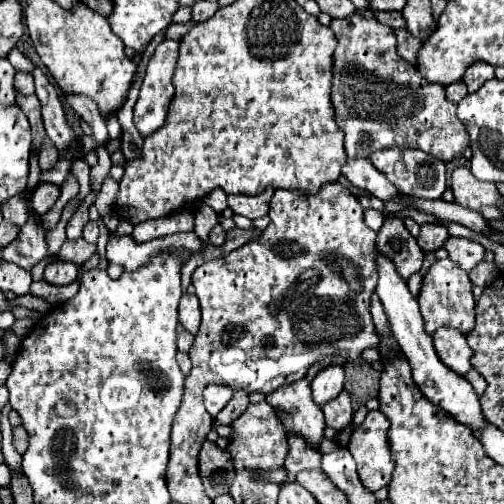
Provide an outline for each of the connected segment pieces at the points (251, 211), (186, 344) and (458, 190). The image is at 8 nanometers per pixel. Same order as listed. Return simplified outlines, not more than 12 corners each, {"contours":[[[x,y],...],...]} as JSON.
{"contours":[[[273,192],[227,196],[233,214],[255,220],[267,214]],[[177,326],[177,350],[187,352],[193,344],[193,334]],[[467,166],[451,174],[455,202],[481,210],[503,204],[493,182],[479,182]]]}

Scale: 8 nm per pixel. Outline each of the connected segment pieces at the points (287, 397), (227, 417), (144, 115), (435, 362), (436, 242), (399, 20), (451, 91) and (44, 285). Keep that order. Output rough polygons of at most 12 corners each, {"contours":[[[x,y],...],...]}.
{"contours":[[[307,378],[279,386],[267,402],[287,434],[319,448],[325,420]],[[235,390],[227,406],[215,416],[231,424],[249,406],[249,392]],[[163,40],[133,109],[141,136],[165,124],[179,42]],[[377,254],[377,296],[423,394],[475,430],[473,386],[437,356],[417,300]],[[423,224],[417,244],[437,252],[449,234],[441,224]],[[375,12],[375,18],[395,30],[405,28],[401,12]],[[453,82],[447,90],[447,100],[461,102],[467,96],[463,82]],[[41,280],[31,284],[31,294],[53,306],[67,302],[79,290],[79,282],[53,286]]]}

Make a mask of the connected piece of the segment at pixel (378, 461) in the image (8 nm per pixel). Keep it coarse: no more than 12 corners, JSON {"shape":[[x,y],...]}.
{"shape":[[381,410],[353,432],[349,452],[369,490],[393,474],[387,416]]}

